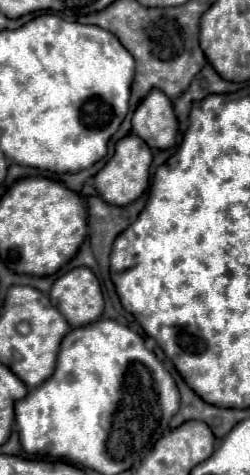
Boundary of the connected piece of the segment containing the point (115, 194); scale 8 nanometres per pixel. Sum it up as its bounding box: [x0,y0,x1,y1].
[93,132,152,206]

